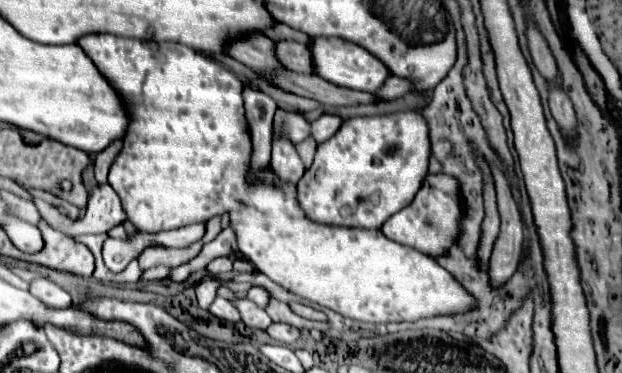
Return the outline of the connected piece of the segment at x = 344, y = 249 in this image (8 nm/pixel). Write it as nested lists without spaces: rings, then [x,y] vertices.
[[[111,34],[83,36],[77,44],[121,94],[131,114],[123,150],[109,170],[109,184],[119,194],[127,220],[139,232],[173,230],[229,212],[239,250],[259,272],[289,292],[359,322],[415,322],[435,316],[461,316],[477,308],[475,296],[439,266],[435,258],[391,242],[381,230],[325,226],[307,220],[297,206],[295,186],[283,184],[269,168],[259,172],[255,186],[247,186],[245,174],[251,158],[251,134],[241,98],[243,82],[213,58],[177,42],[163,42],[159,44],[159,60],[155,60],[141,40],[123,40]]]

